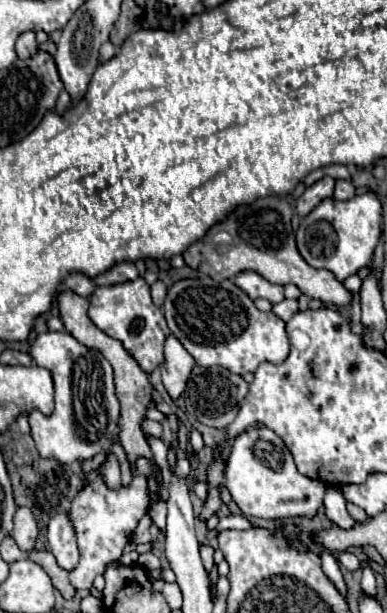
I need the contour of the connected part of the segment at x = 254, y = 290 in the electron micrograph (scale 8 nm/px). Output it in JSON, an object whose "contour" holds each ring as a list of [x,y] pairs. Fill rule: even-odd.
{"contour":[[[243,271],[243,273],[239,273],[233,281],[235,281],[235,285],[237,285],[239,289],[243,289],[251,299],[263,297],[263,299],[271,301],[273,305],[285,299],[281,285],[269,283],[265,277],[261,277],[261,275],[255,273],[255,271]],[[279,289],[281,289],[281,297],[279,297]]]}

